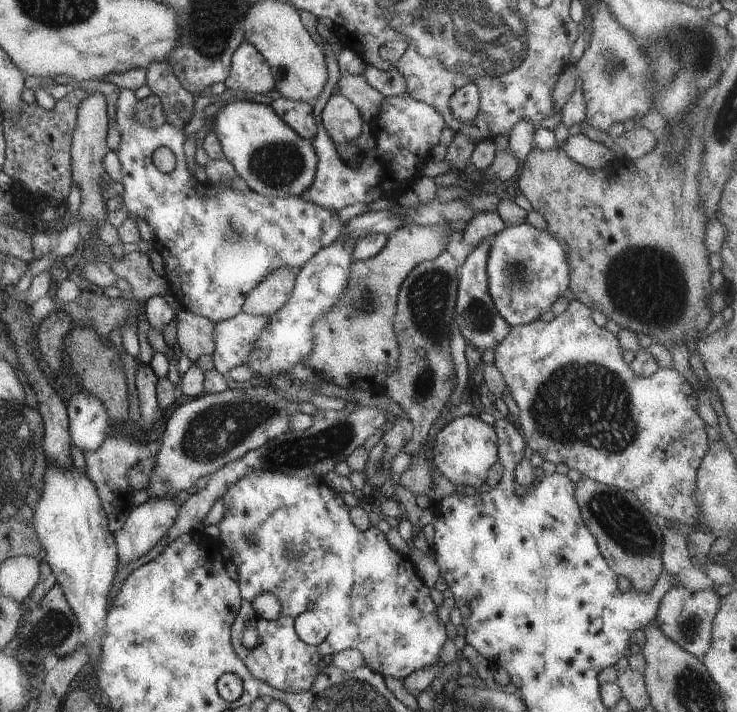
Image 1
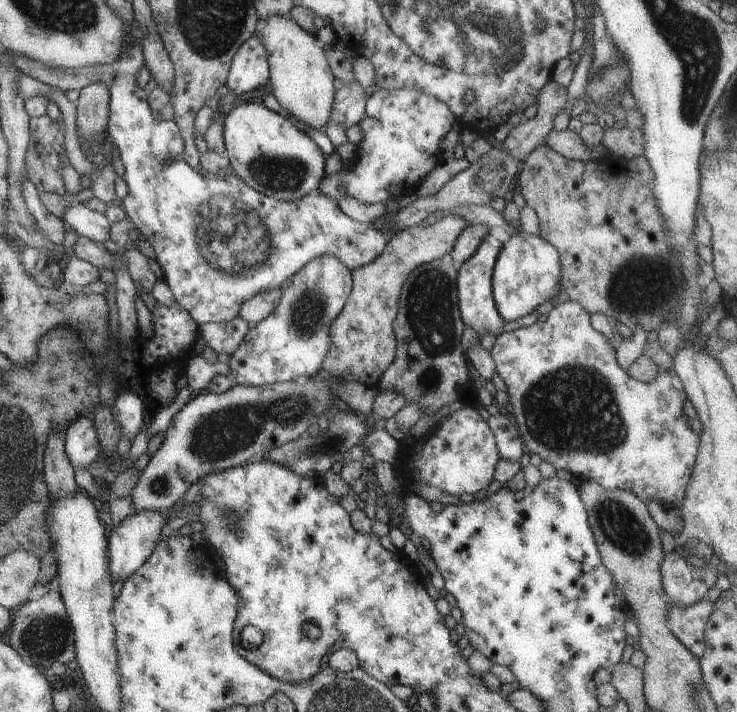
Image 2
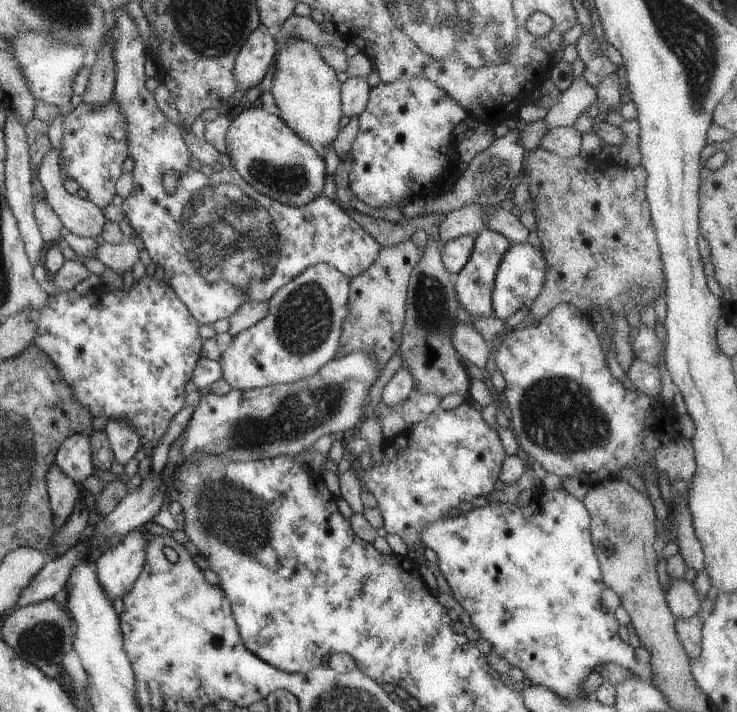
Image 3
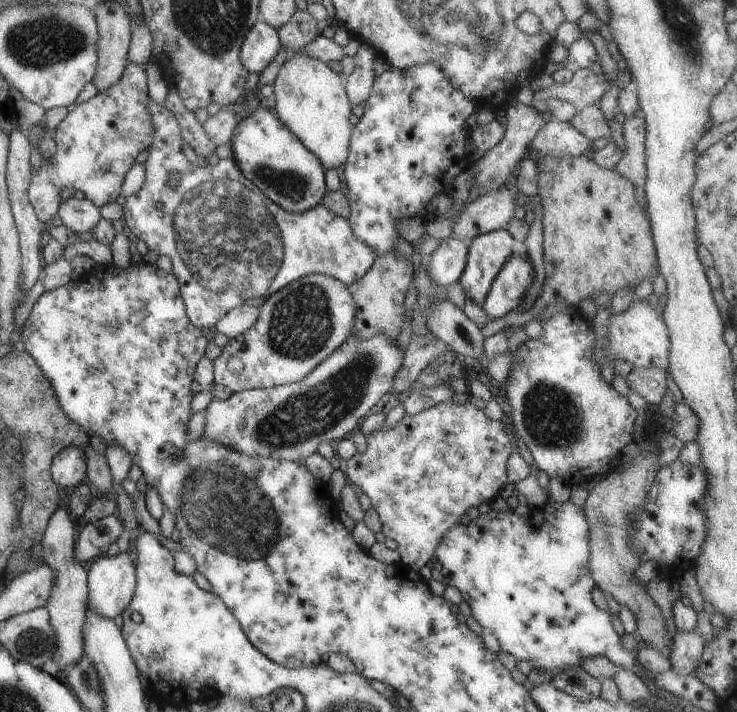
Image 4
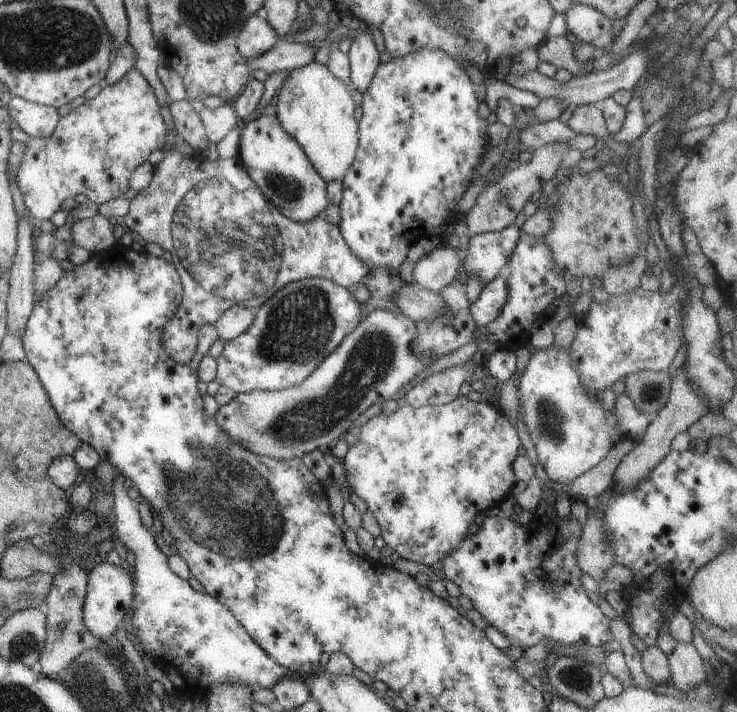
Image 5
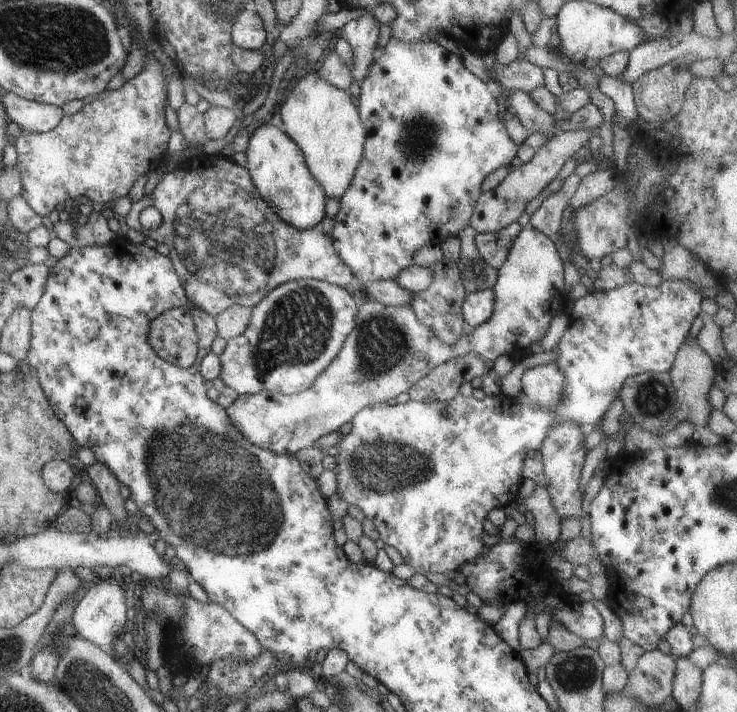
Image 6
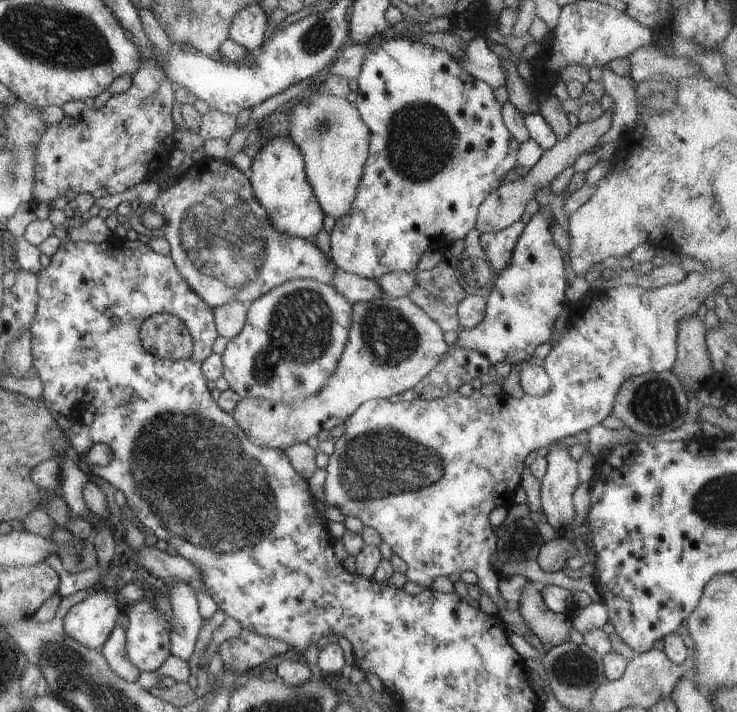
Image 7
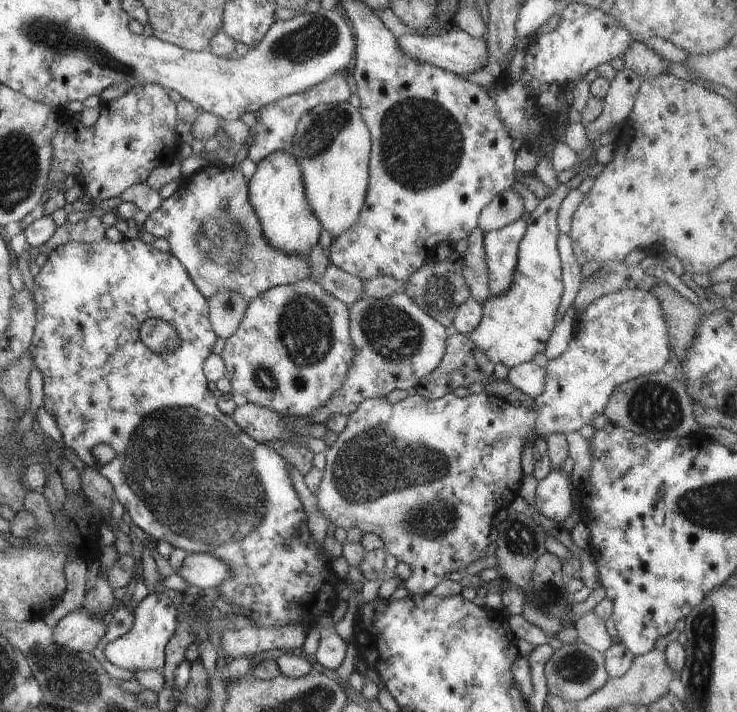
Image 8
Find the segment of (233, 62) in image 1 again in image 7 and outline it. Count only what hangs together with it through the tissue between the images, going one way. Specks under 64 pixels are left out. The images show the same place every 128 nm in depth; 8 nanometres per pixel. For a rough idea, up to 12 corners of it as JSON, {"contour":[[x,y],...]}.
{"contour":[[259,4],[233,14],[227,36],[247,51],[263,42],[267,18]]}

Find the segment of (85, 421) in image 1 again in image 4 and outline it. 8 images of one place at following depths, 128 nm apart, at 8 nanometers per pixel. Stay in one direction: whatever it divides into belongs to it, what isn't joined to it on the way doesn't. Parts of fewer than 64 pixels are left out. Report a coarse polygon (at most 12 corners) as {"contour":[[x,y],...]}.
{"contour":[[63,447],[52,458],[50,475],[60,490],[81,484],[84,451]]}

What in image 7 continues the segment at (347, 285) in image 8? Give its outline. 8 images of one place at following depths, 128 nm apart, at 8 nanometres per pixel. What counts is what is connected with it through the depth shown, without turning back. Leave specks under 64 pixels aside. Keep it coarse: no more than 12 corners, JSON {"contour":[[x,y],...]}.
{"contour":[[338,269],[331,286],[350,304],[383,297],[377,282]]}

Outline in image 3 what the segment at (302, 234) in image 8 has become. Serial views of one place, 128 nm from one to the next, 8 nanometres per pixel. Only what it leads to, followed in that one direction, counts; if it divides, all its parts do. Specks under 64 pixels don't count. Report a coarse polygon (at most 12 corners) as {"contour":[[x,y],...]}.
{"contour":[[259,105],[230,120],[231,166],[263,196],[300,207],[323,159]]}

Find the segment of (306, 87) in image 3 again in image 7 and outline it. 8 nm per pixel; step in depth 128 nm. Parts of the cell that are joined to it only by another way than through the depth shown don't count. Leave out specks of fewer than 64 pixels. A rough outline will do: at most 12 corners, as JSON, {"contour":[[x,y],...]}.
{"contour":[[303,94],[288,138],[323,212],[349,214],[370,134],[346,98]]}

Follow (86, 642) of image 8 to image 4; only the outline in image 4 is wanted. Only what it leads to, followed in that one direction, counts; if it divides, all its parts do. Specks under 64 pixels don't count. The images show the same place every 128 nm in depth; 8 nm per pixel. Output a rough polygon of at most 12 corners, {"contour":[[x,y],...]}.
{"contour":[[128,551],[86,569],[88,608],[113,619],[133,596]]}

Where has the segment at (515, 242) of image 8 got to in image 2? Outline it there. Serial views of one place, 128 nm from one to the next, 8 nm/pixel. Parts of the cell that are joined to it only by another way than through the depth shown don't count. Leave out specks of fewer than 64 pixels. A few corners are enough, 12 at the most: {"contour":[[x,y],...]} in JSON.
{"contour":[[487,233],[461,263],[456,288],[462,324],[500,335],[491,287],[501,242]]}

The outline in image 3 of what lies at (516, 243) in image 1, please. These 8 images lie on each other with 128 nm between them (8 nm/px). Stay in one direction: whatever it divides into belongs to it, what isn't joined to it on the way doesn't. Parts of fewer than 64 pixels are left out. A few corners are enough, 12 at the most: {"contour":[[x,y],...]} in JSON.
{"contour":[[512,244],[494,274],[491,308],[505,320],[541,292],[544,256]]}

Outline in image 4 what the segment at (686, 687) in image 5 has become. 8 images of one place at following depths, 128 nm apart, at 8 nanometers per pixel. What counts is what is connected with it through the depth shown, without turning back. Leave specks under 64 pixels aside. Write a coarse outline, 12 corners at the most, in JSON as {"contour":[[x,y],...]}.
{"contour":[[696,630],[675,631],[668,659],[694,674],[704,640]]}

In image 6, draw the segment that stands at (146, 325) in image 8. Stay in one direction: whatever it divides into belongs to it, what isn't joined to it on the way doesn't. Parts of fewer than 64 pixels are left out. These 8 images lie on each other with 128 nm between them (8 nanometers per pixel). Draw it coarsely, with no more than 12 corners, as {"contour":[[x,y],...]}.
{"contour":[[176,307],[147,326],[162,360],[187,368],[197,355],[191,312]]}

